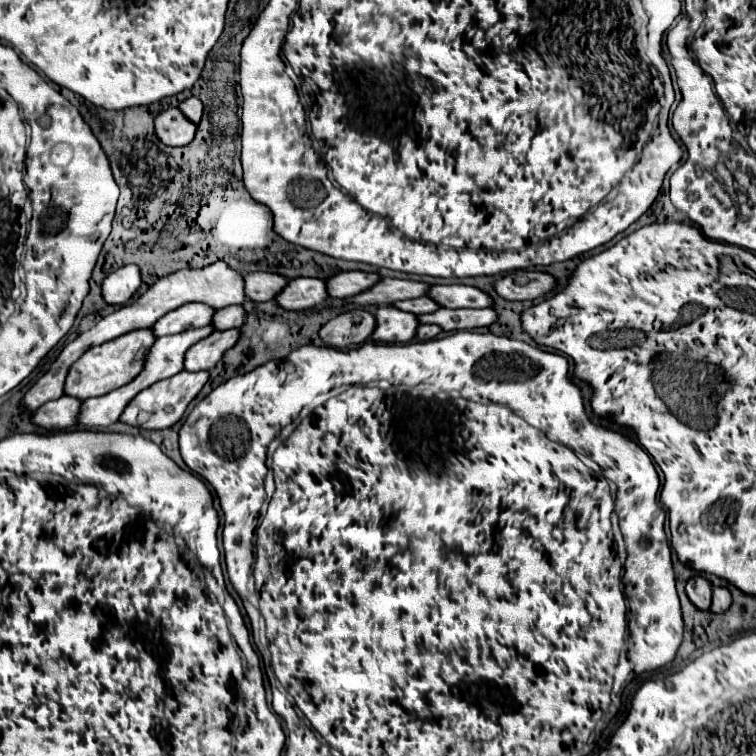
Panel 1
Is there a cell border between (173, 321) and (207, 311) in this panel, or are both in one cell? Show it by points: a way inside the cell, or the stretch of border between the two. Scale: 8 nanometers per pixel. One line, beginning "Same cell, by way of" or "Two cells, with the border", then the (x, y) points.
Same cell, by way of (190, 315)

